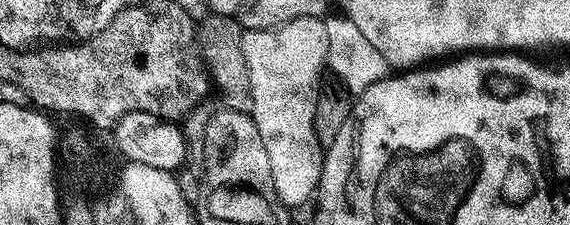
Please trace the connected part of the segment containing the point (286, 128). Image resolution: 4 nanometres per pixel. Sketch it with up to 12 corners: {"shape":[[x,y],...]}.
{"shape":[[324,19],[245,30],[250,114],[276,197],[315,196]]}

